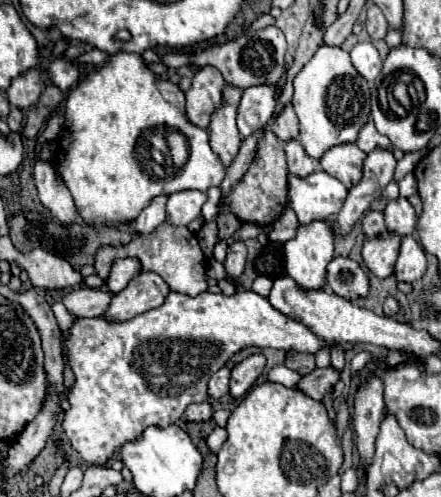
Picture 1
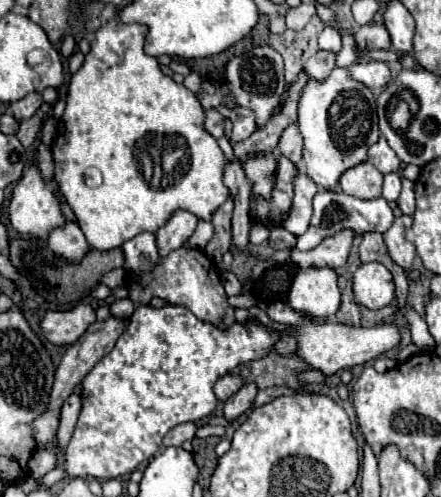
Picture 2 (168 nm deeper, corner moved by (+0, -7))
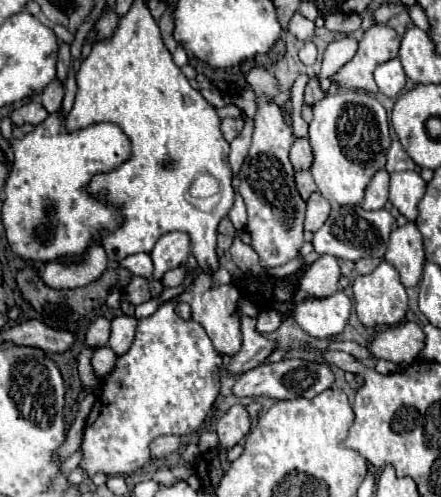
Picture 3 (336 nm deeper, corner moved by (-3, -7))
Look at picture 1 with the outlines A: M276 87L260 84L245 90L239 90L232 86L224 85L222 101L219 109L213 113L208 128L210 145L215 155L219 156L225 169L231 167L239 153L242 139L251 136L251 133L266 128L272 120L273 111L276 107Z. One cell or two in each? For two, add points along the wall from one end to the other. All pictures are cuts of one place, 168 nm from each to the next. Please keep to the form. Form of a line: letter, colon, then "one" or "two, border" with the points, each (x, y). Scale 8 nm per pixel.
A: two, border (242, 90), (238, 103), (235, 106), (236, 127), (242, 138)

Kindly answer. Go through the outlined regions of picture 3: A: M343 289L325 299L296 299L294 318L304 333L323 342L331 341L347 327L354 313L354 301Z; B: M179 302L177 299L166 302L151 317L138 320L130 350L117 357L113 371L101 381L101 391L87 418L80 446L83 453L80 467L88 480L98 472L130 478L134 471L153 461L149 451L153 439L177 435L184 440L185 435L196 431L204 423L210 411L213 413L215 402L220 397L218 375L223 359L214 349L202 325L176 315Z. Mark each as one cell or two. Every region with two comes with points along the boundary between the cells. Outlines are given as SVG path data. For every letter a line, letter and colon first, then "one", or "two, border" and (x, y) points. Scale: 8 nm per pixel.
A: one
B: one

